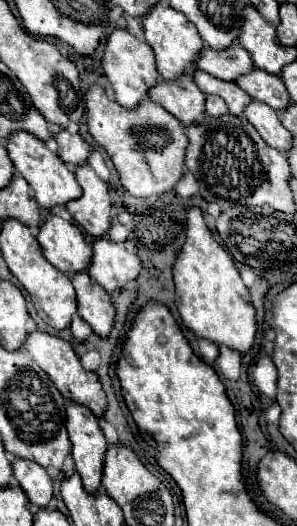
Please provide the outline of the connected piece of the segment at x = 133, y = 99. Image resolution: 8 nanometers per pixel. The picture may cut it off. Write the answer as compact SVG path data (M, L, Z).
M113 29L113 33L107 35L101 65L109 83L113 85L115 101L129 109L139 105L147 97L147 89L159 81L153 49L145 41L139 41L135 35L131 35L125 29Z

